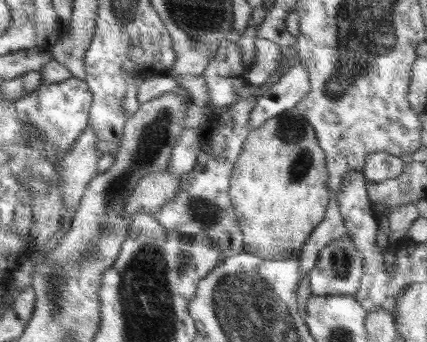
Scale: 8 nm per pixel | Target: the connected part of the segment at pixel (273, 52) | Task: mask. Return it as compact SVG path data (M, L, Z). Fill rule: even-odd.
M257 37L257 54L253 66L248 71L247 80L251 85L263 84L279 67L283 60L284 48L272 40Z

